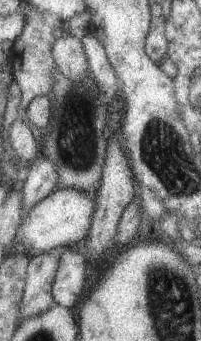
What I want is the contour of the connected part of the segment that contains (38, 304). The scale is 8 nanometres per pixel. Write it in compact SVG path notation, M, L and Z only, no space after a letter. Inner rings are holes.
M57 247L34 256L29 256L28 282L22 302L22 320L40 315L52 309L58 302L54 297L54 282L60 269L60 258L67 247Z

